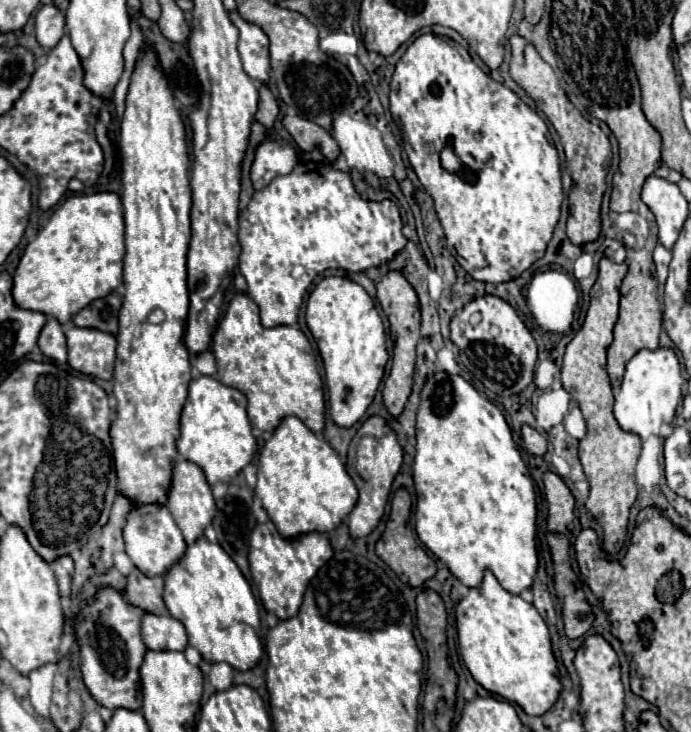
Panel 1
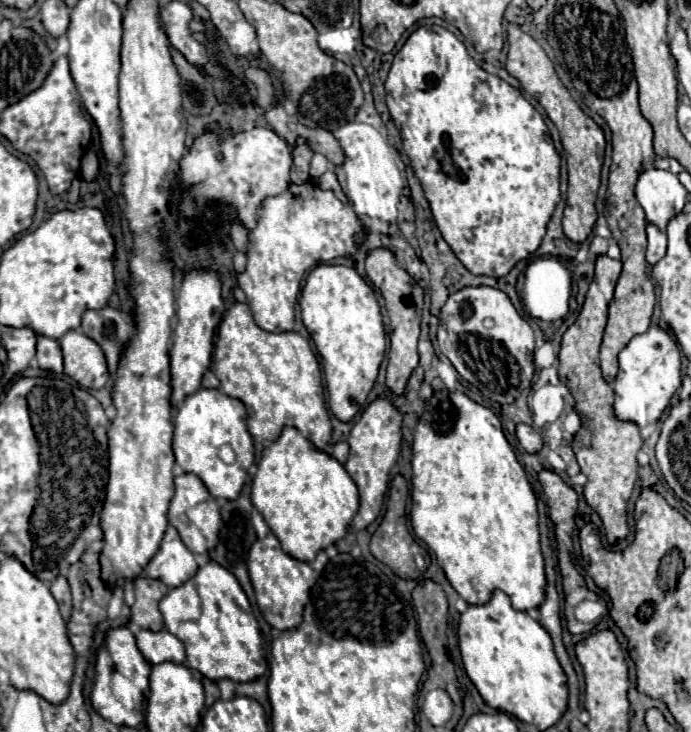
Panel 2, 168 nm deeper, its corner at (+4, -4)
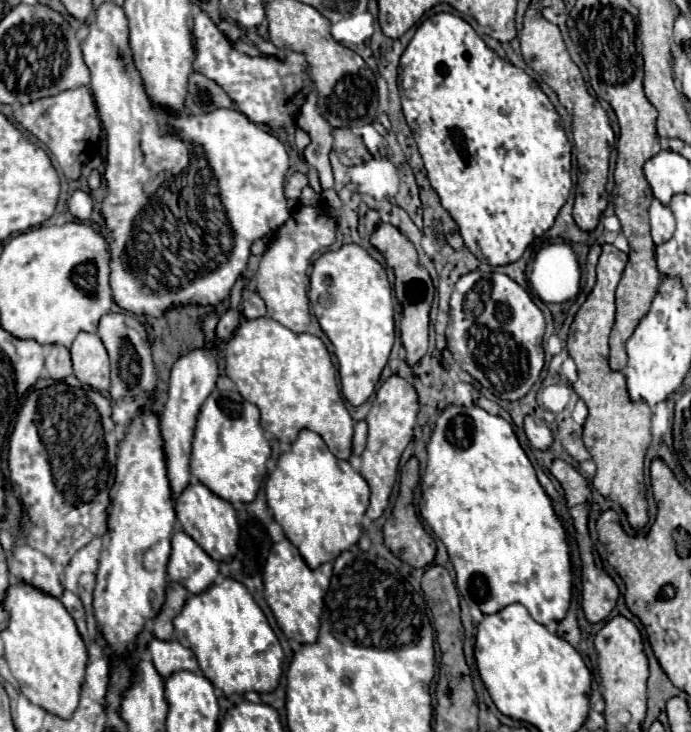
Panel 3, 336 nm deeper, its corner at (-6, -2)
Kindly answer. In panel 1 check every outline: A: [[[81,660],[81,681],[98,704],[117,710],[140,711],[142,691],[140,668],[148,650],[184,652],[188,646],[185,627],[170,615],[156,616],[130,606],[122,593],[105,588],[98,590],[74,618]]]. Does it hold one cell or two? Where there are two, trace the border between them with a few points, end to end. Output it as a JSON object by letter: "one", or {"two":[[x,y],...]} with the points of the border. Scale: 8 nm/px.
{"A":{"two":[[145,613],[140,621],[140,636],[148,649]]}}

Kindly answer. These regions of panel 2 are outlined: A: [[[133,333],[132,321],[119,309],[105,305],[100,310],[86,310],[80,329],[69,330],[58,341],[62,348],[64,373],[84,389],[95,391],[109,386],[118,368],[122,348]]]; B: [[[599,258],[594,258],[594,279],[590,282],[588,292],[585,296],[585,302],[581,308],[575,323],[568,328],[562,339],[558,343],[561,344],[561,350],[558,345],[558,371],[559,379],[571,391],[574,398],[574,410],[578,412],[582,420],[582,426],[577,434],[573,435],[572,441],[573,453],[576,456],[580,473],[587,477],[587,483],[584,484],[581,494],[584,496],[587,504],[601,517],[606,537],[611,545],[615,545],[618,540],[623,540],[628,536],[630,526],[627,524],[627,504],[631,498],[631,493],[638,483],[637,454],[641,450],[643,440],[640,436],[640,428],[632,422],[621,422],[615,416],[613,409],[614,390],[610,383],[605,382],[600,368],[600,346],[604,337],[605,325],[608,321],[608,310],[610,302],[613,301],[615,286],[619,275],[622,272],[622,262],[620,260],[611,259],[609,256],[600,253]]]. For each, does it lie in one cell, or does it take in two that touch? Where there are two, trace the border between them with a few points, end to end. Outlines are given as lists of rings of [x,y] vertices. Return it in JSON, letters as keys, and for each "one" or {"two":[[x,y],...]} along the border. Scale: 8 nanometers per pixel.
{"A":{"two":[[79,330],[88,335],[100,347],[105,356],[108,372],[113,377]]},"B":"one"}

